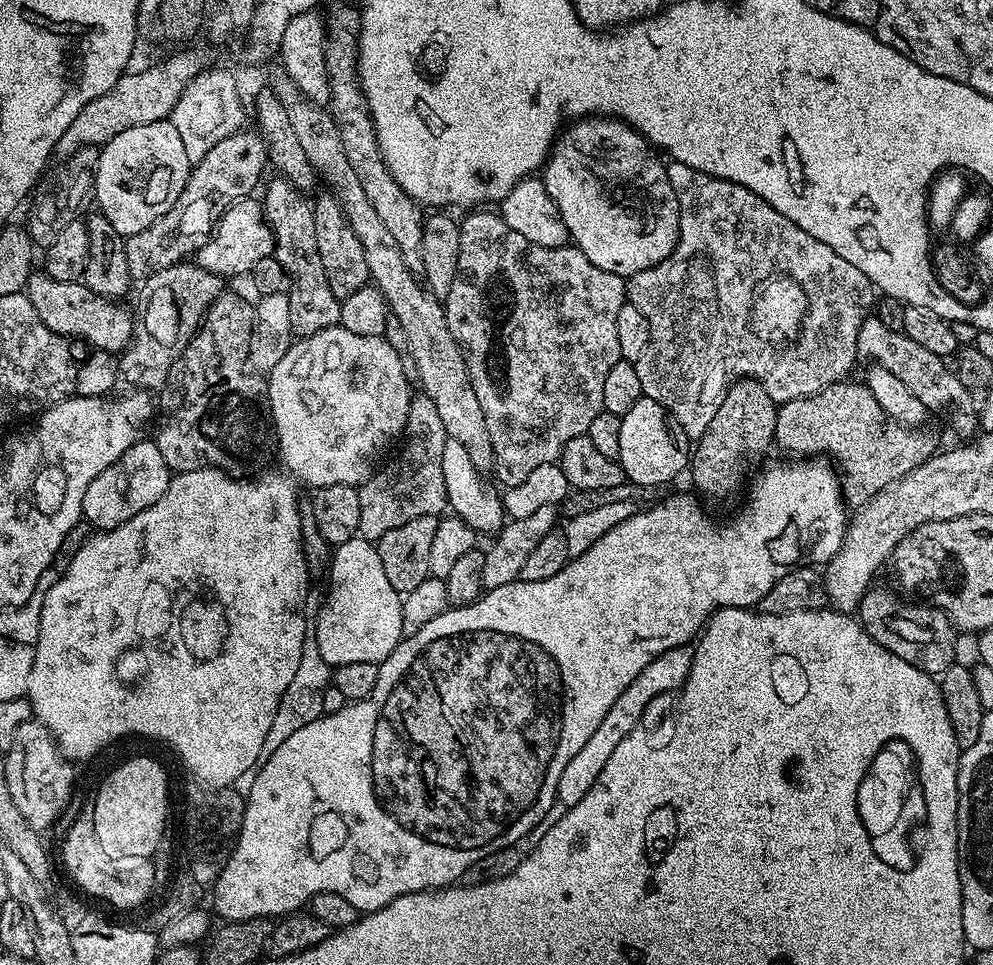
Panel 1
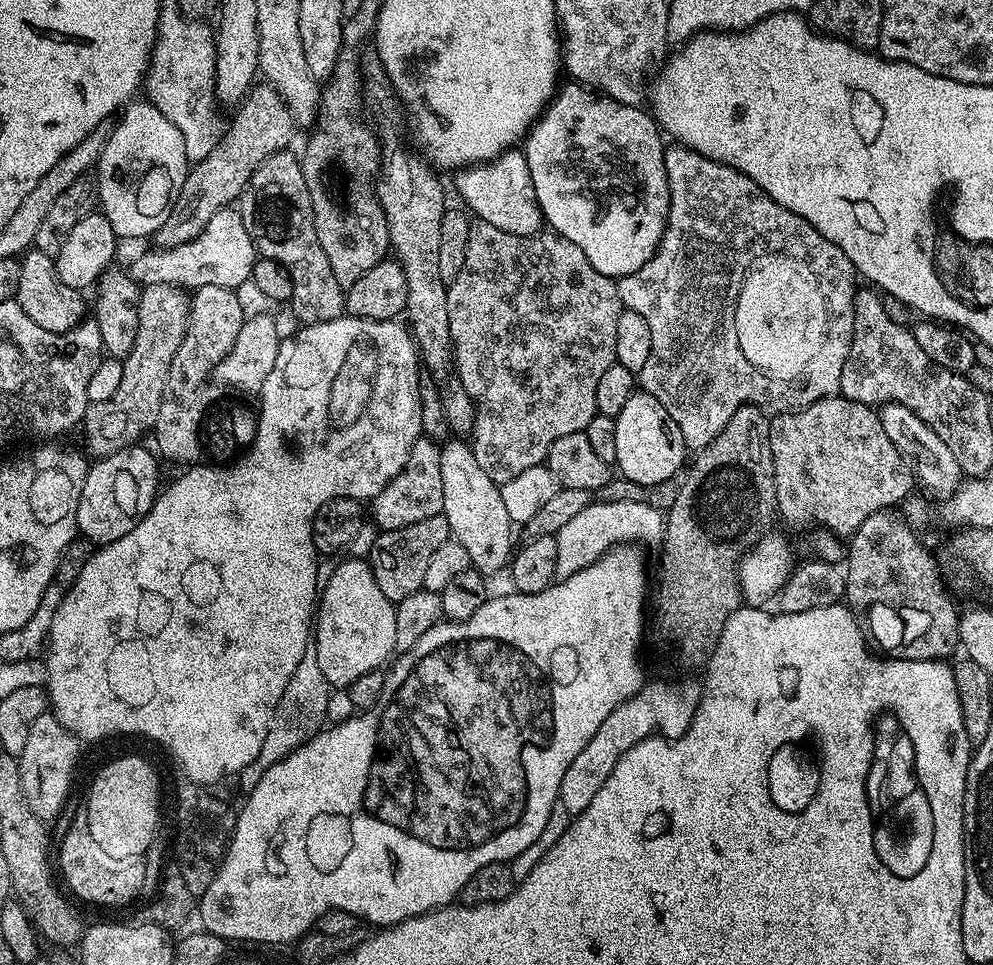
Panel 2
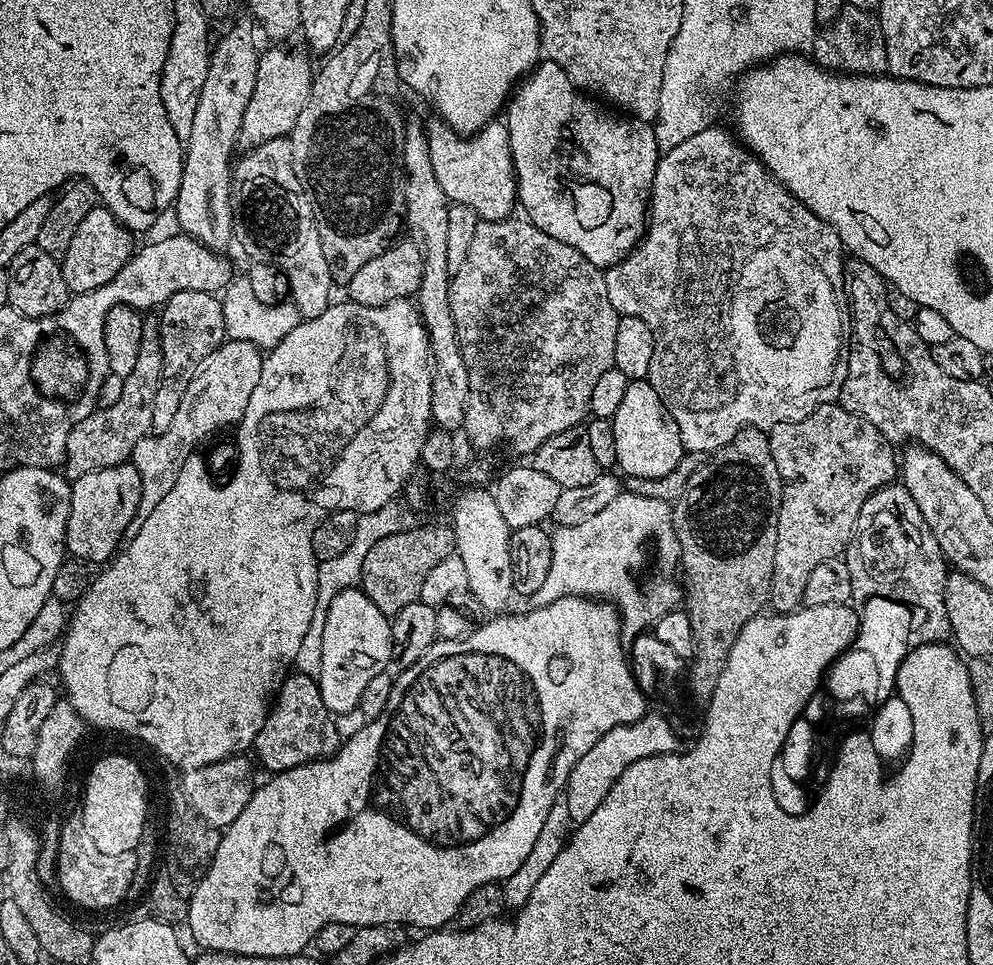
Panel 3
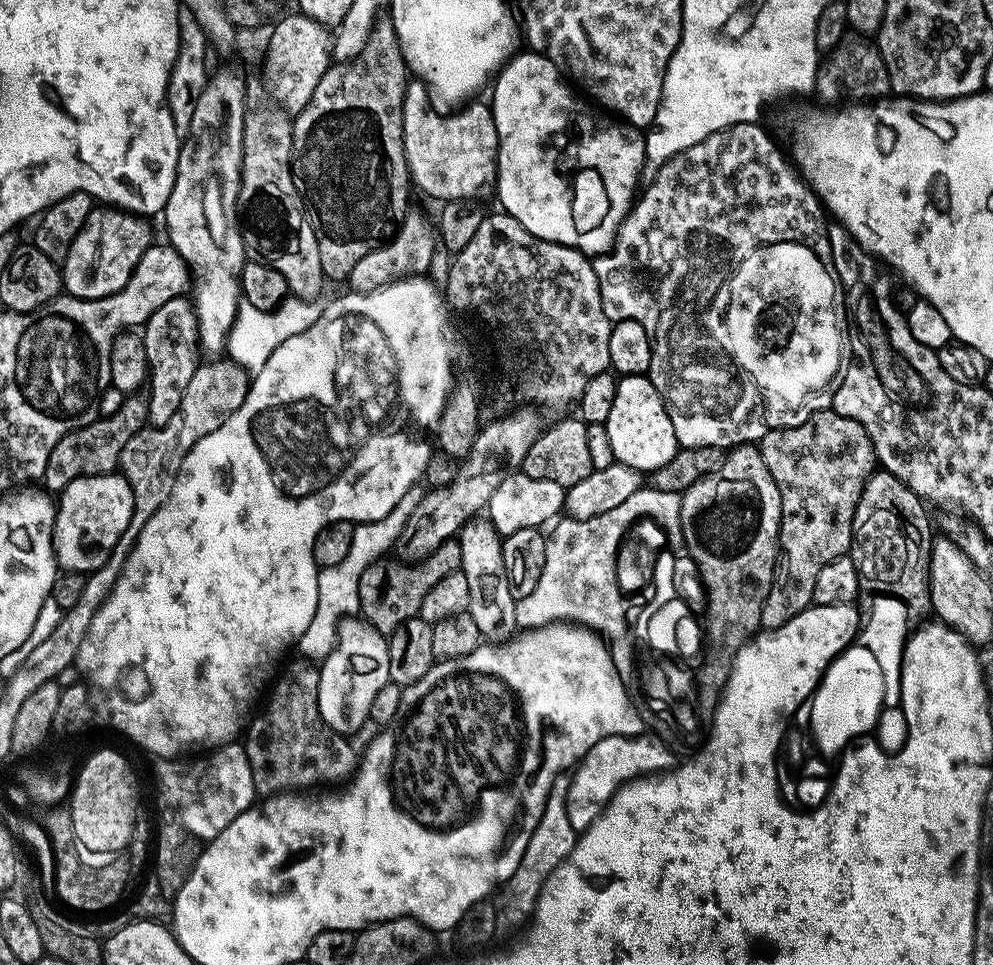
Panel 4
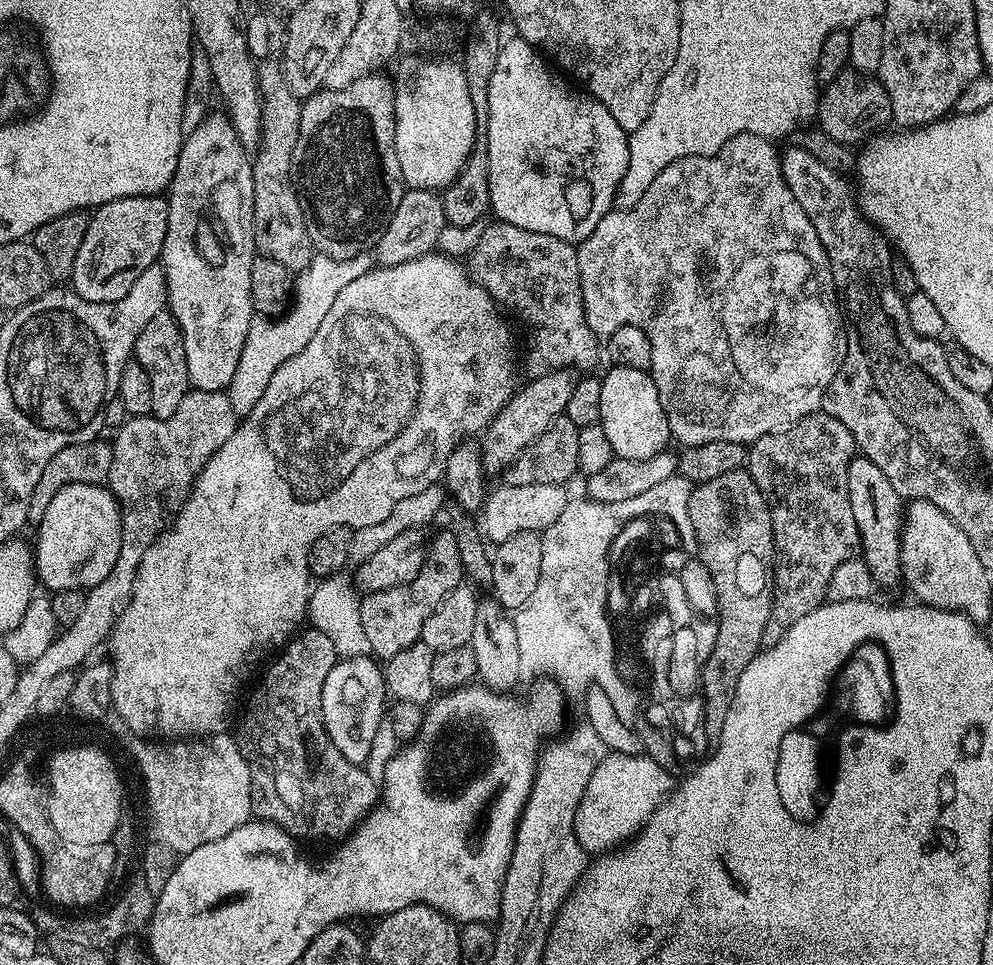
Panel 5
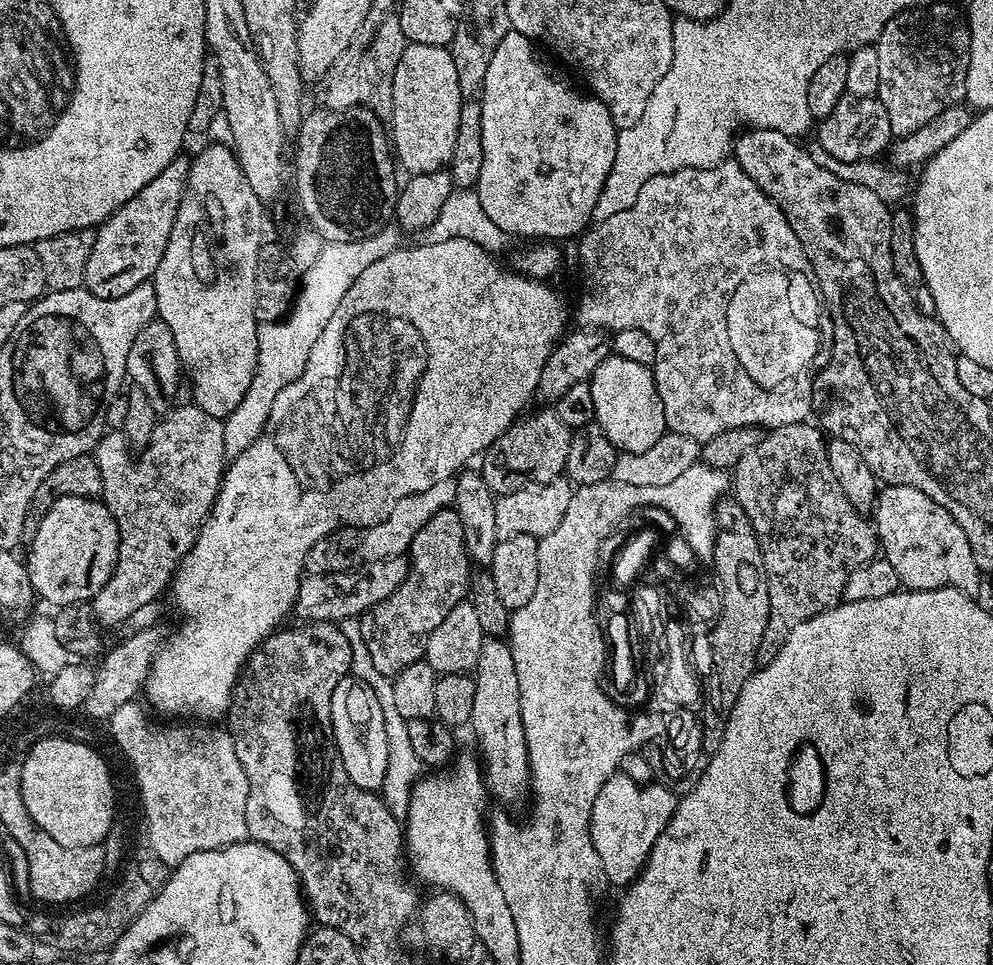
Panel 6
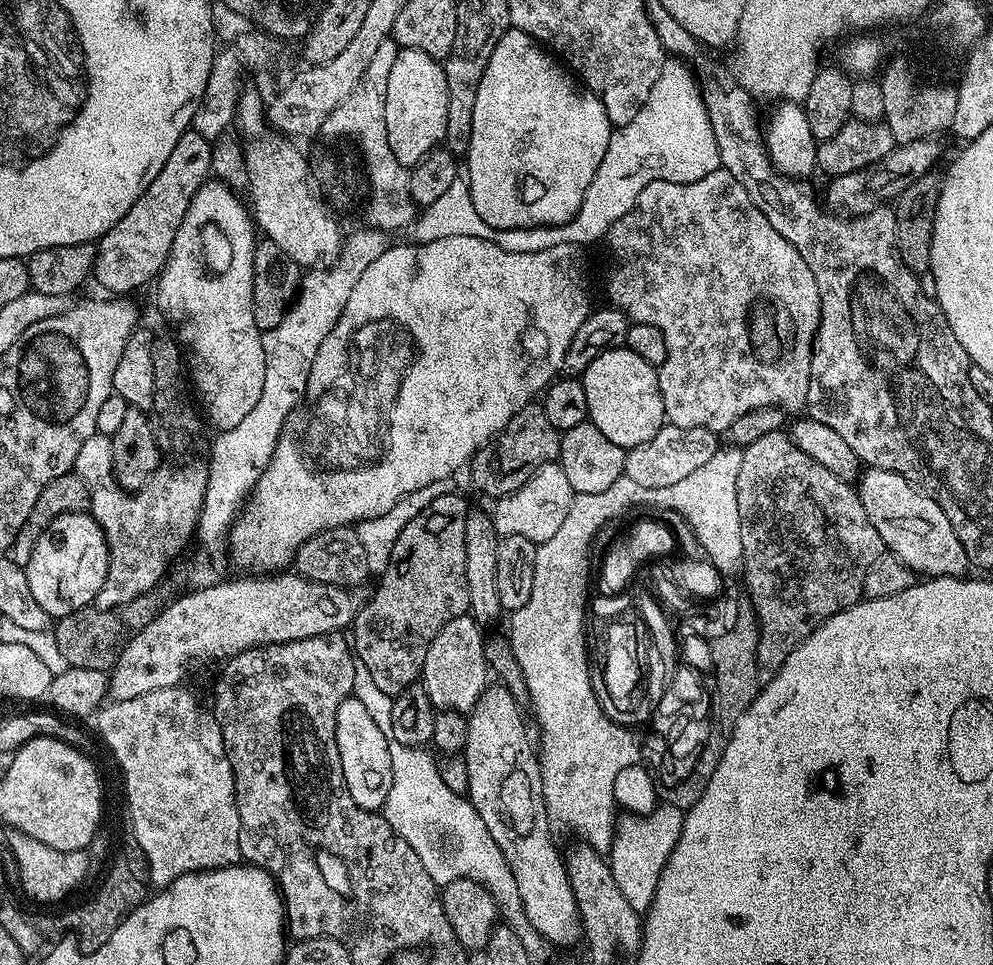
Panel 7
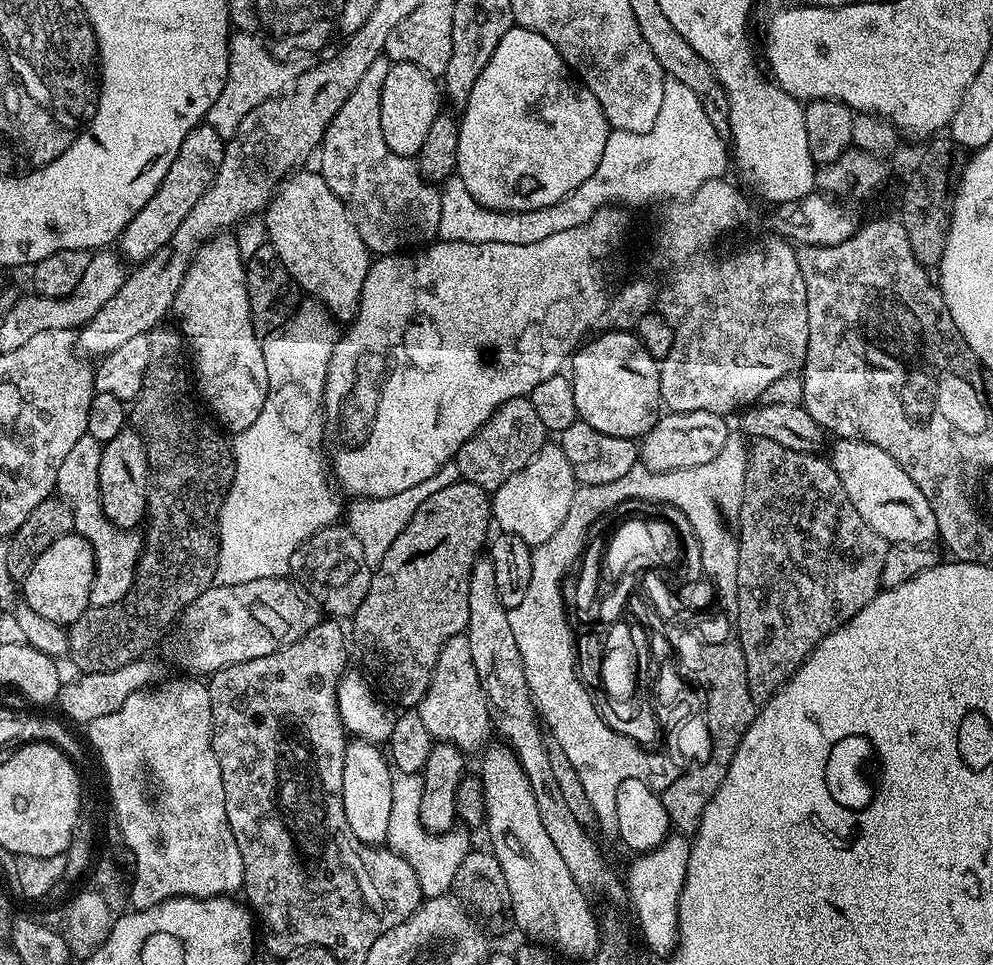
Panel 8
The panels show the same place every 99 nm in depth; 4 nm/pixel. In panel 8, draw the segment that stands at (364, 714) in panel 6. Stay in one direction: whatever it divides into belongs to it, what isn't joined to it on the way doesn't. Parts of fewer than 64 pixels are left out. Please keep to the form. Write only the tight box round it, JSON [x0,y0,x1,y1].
[342,738,393,846]

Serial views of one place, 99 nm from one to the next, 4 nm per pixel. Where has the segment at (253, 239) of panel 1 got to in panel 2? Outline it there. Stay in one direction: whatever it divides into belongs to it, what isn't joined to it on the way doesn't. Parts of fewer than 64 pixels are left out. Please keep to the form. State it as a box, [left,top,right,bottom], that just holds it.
[130,206,258,290]

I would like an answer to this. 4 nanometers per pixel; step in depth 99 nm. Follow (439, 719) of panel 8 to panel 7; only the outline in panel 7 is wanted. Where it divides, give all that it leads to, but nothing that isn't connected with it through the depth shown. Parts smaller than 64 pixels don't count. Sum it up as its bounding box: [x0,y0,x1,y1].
[422,614,490,713]

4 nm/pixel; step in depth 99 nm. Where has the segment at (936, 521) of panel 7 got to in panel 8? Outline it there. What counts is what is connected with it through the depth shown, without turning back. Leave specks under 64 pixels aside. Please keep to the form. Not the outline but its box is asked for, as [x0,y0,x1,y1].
[830,438,937,545]

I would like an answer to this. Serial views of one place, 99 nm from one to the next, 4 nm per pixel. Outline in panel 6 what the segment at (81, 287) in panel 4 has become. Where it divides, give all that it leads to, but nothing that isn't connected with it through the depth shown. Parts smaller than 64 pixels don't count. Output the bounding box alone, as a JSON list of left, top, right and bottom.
[84,155,191,298]

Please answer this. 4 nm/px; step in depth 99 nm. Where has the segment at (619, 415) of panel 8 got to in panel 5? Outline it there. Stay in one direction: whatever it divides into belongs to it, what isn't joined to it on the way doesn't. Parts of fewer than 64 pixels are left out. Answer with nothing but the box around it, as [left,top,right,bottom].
[599,366,670,460]

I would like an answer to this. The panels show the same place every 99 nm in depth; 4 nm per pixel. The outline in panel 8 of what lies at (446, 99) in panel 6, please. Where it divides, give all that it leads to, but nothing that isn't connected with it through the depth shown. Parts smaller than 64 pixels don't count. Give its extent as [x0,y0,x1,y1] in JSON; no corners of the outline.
[382,62,442,157]

